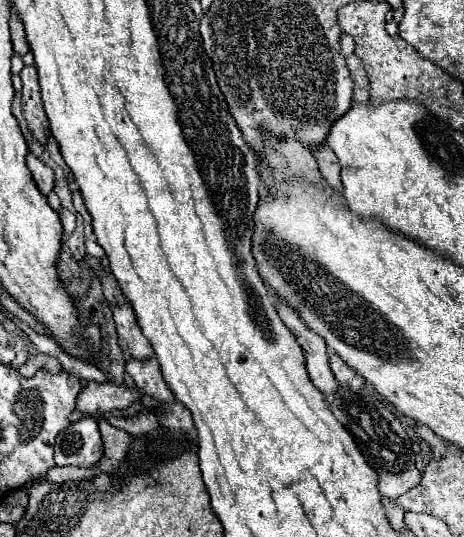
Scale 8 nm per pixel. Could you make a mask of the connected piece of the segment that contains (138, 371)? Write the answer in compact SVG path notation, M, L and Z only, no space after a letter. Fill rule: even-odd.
M154 357L144 359L144 361L136 361L130 359L126 363L126 373L130 373L130 377L134 379L136 387L154 397L156 401L164 401L164 403L174 403L174 393L172 389L168 389L168 383L162 377L162 371L158 367L158 361Z

